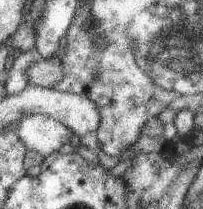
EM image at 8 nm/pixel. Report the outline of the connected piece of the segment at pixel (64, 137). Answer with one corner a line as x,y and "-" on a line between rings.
22,114
16,121
18,140
27,150
38,152
43,158
58,151
72,136
72,132
58,120
42,114

